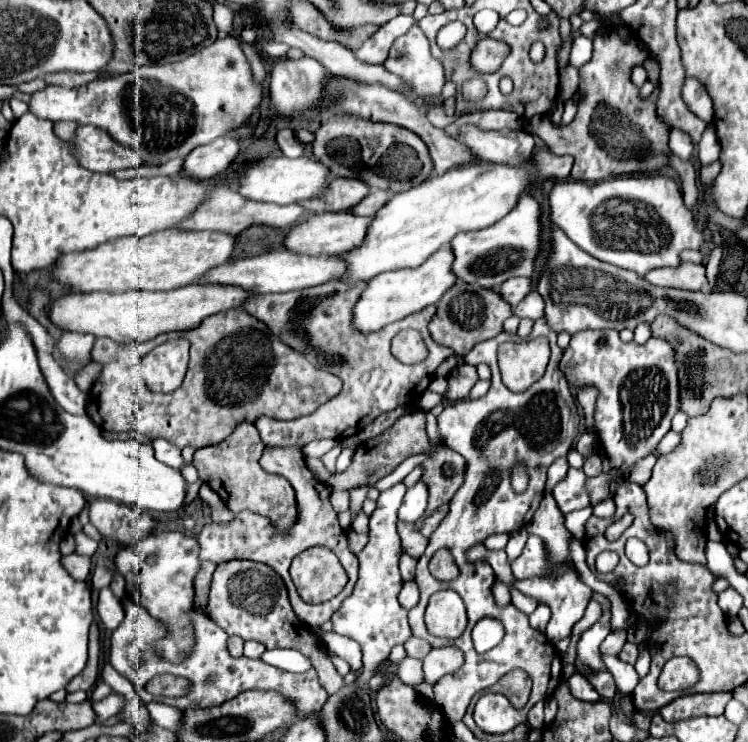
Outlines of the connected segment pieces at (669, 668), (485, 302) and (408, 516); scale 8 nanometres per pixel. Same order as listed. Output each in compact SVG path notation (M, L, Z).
M670 658L664 668L662 668L662 676L660 676L660 688L662 690L684 690L690 688L692 684L696 684L696 664L692 664L690 658Z
M458 282L446 292L446 296L442 296L442 300L438 300L436 314L428 328L434 342L452 348L458 356L464 356L470 348L474 348L474 344L498 336L508 316L512 316L512 308L502 300L502 296L498 296L498 292Z
M422 482L408 488L398 510L398 521L406 522L406 524L416 522L424 514L426 502L428 502L428 488Z

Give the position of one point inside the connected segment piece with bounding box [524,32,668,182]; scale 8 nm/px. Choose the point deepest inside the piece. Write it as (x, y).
(614, 132)

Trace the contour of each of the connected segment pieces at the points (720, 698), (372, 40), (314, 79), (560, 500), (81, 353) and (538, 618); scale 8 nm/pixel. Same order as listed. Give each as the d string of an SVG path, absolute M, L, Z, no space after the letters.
M712 692L712 694L688 694L680 696L678 700L666 704L666 708L660 710L662 718L666 722L678 722L692 716L720 716L724 712L724 706L732 700L732 694L726 692Z
M396 16L388 24L380 26L368 40L364 40L362 48L354 50L354 56L368 64L382 64L388 58L390 44L402 36L416 20L412 16Z
M314 58L278 60L270 74L270 100L278 112L294 114L320 104L326 68Z
M570 468L568 476L554 486L552 496L554 496L562 514L590 506L588 492L584 490L584 480L586 480L586 476L584 476L582 470Z
M64 332L58 336L58 352L66 356L66 360L82 360L82 364L92 362L92 346L94 346L94 336L92 334L76 334L76 332Z
M538 604L538 608L529 616L529 624L536 630L544 630L548 624L548 616L550 616L550 608L546 608L544 604Z

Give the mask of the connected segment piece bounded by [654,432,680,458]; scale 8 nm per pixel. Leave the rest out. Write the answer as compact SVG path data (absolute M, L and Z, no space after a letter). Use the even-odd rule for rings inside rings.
M668 432L668 434L662 438L662 442L658 444L660 448L654 452L654 456L656 456L656 458L660 458L660 456L664 456L664 454L672 452L672 448L674 448L678 442L680 442L680 434L678 434L678 432Z

